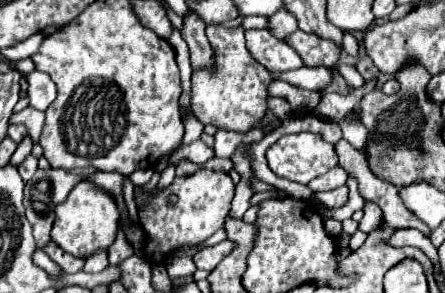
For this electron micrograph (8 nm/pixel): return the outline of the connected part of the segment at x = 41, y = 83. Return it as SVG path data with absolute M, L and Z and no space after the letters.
M31 72L31 74L21 74L29 88L27 88L27 96L29 96L29 106L33 108L39 108L39 110L45 110L57 96L57 88L53 84L53 80L49 78L49 74L45 72Z

